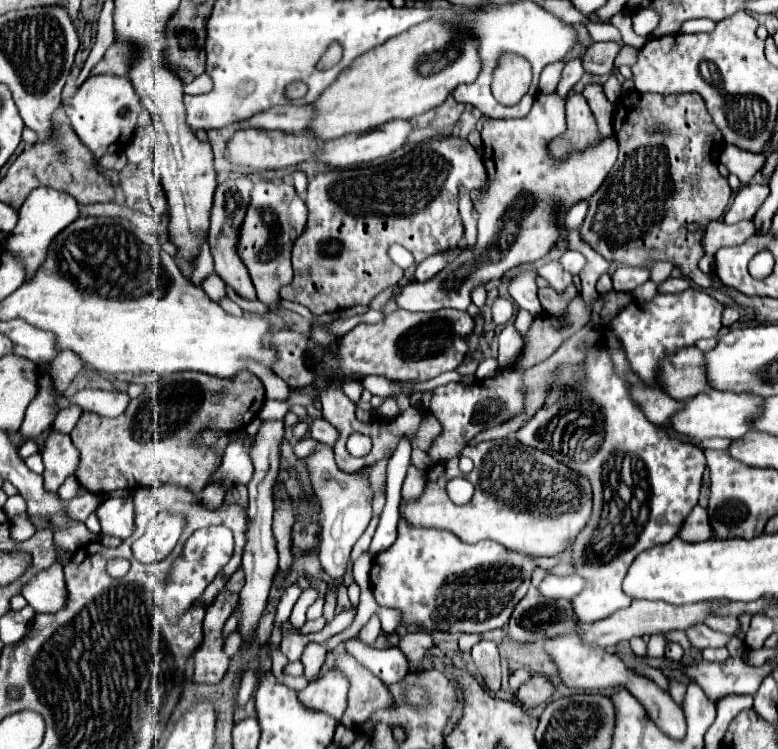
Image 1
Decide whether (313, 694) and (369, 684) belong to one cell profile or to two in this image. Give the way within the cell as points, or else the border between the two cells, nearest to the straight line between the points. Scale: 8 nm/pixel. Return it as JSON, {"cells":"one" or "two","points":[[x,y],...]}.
{"cells":"two","points":[[333,669],[341,672],[349,681],[347,709],[339,723]]}

